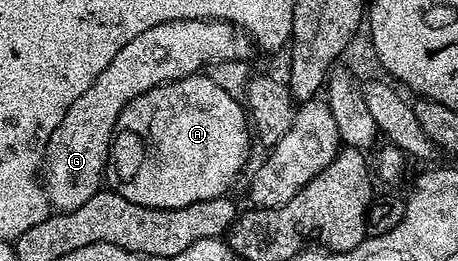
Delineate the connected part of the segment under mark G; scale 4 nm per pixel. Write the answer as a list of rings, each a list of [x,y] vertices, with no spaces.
[[[176,20],[175,22],[163,22],[159,26],[151,26],[143,30],[138,37],[133,38],[107,62],[107,70],[71,102],[67,114],[63,114],[63,122],[51,134],[49,145],[45,148],[43,161],[43,187],[45,196],[50,205],[58,212],[70,212],[79,210],[83,202],[88,202],[95,193],[102,191],[101,175],[106,175],[109,159],[109,145],[113,142],[113,128],[117,124],[119,114],[130,104],[138,94],[147,94],[160,84],[167,84],[171,80],[182,80],[184,76],[196,76],[202,70],[208,69],[215,62],[227,62],[228,60],[248,61],[249,55],[255,52],[255,44],[248,32],[227,20]]]

